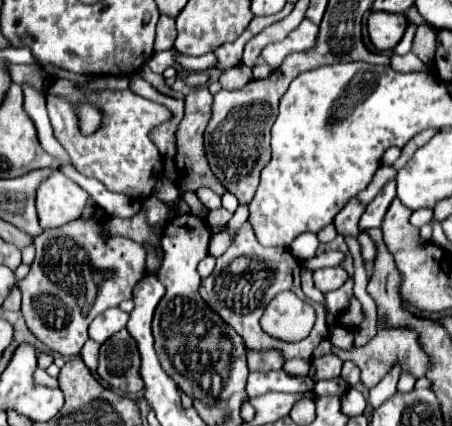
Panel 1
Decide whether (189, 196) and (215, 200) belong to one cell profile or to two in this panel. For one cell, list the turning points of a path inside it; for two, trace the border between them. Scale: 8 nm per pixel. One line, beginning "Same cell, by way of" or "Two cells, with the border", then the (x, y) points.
Two cells, with the border (196, 192), (197, 197), (199, 197), (199, 199), (201, 200), (201, 203), (203, 203), (203, 205), (209, 210)

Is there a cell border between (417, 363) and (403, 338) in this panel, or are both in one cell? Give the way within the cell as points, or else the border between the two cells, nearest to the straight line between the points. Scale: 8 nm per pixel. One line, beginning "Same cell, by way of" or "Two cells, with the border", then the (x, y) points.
Same cell, by way of (413, 348)

